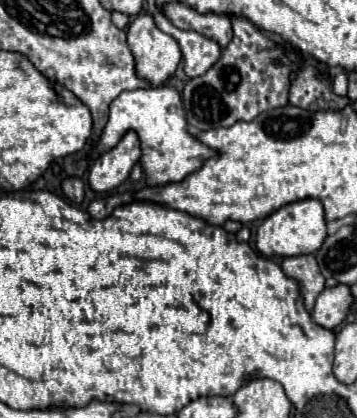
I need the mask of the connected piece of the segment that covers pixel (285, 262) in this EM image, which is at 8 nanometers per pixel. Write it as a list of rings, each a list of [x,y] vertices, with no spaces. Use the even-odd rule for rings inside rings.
[[[300,255],[300,257],[284,257],[282,259],[282,271],[296,279],[302,287],[302,297],[306,303],[306,309],[310,311],[314,307],[316,297],[324,291],[324,281],[322,273],[318,269],[316,257],[314,255]]]

